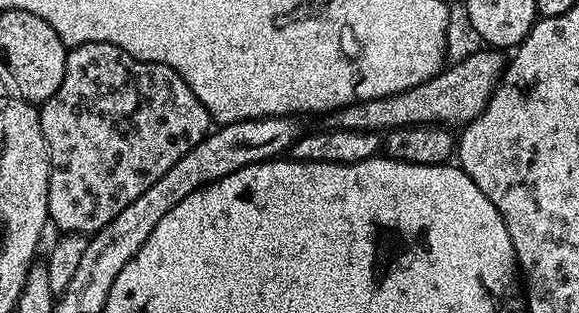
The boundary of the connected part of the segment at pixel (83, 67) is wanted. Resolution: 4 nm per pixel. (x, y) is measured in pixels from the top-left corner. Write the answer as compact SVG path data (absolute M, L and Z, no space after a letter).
M87 42L69 49L62 84L58 84L58 92L54 92L54 96L50 96L50 100L43 102L39 111L42 136L48 149L48 217L51 225L57 226L57 231L85 236L91 236L106 224L110 224L110 220L114 220L114 216L118 216L118 212L122 212L122 208L126 208L126 204L138 200L138 196L142 196L142 192L146 192L146 188L150 188L150 184L154 184L154 180L158 180L166 172L170 172L170 168L174 168L174 164L178 164L178 160L182 160L182 156L186 156L186 152L190 152L190 148L194 148L194 144L207 138L210 127L213 125L212 117L206 112L202 100L198 100L198 96L194 96L194 92L190 92L186 80L182 80L182 76L178 76L178 72L174 72L174 68L166 68L166 64L157 62L143 62L122 52L122 48L105 42Z

